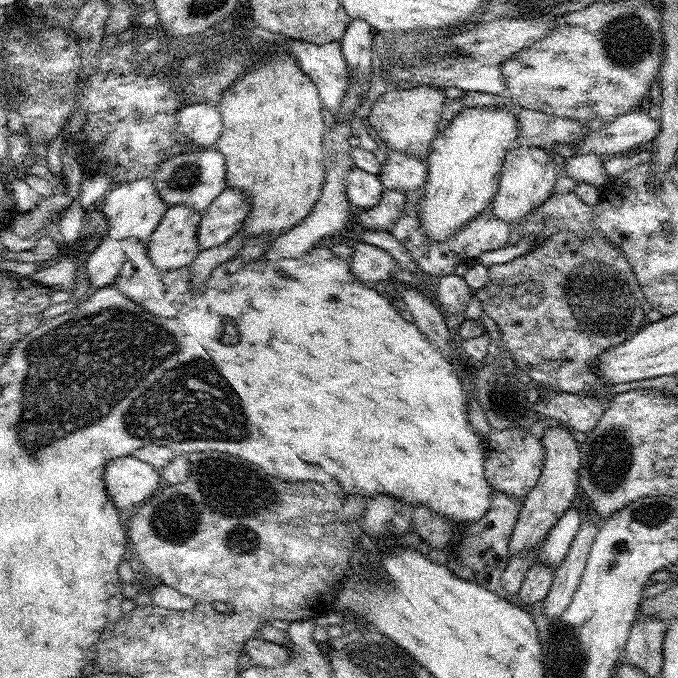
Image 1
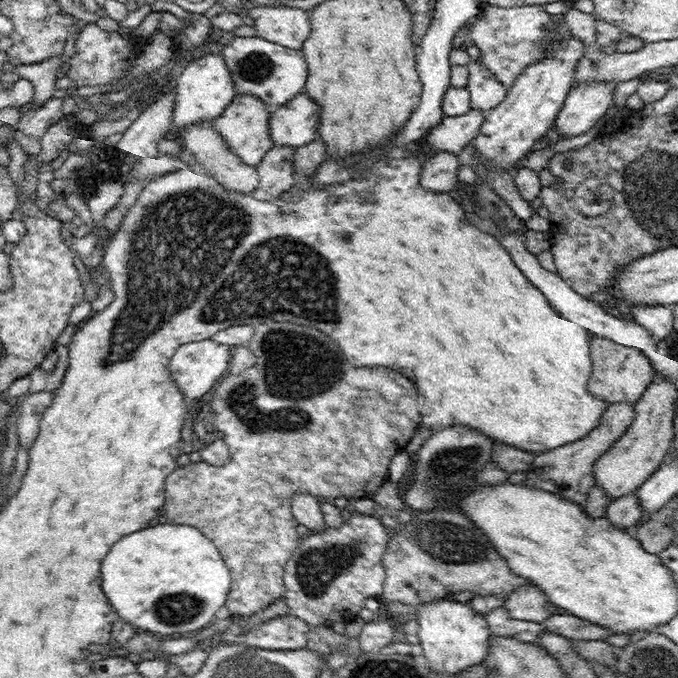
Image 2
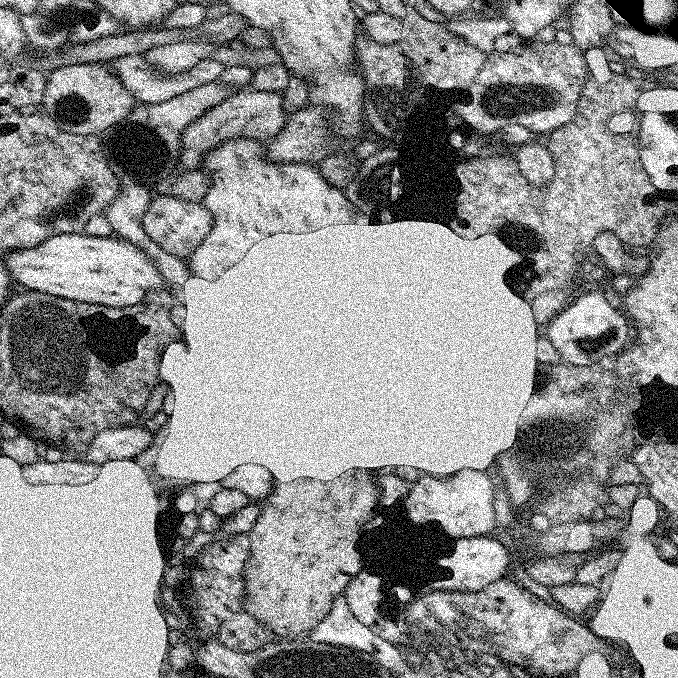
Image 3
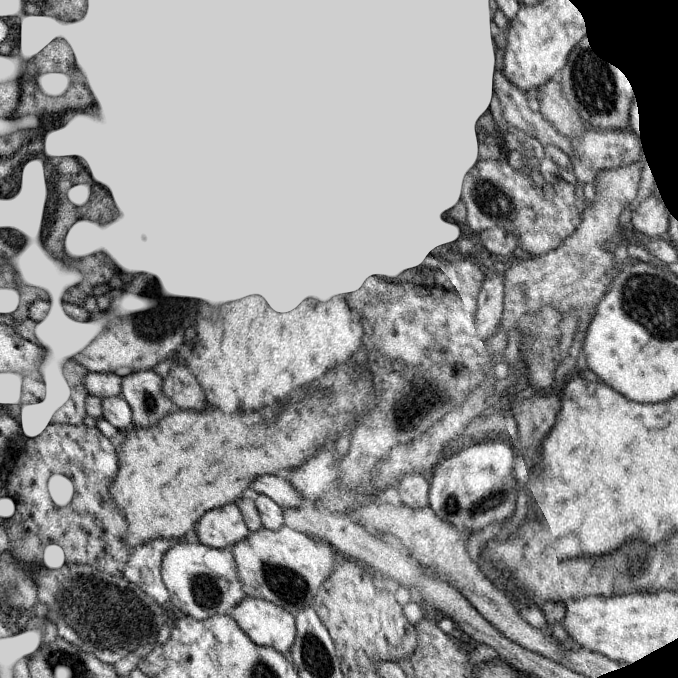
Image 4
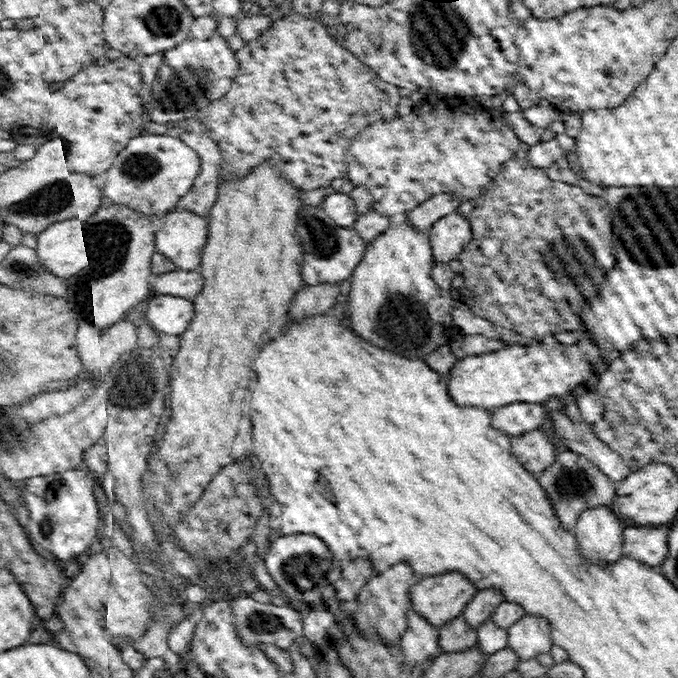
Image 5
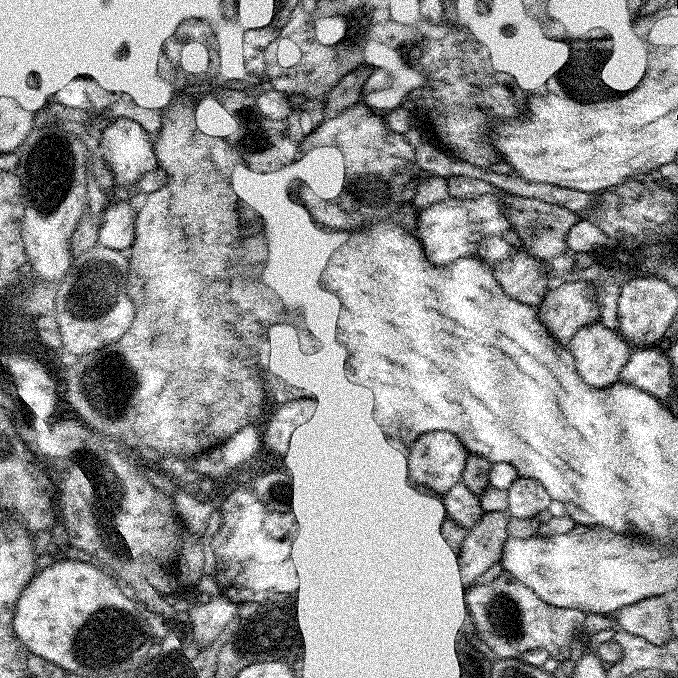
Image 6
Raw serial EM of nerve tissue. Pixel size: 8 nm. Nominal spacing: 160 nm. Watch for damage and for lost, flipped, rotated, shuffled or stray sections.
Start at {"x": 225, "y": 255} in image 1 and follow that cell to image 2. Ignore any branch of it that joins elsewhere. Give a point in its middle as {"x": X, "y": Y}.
{"x": 278, "y": 174}

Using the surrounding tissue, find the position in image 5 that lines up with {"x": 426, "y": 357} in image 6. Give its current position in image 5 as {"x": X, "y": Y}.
{"x": 429, "y": 503}

